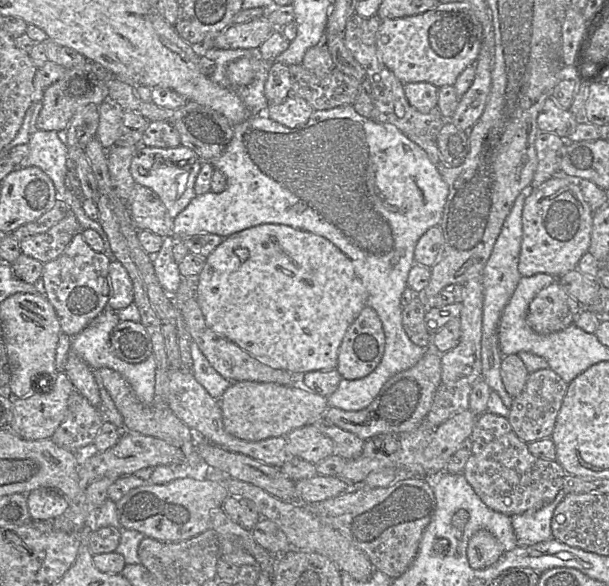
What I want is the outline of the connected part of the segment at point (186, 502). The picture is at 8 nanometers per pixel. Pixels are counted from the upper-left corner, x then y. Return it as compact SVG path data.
M180 474L164 485L132 489L115 504L123 527L161 542L179 542L211 529L211 511L222 507L228 496L227 489L216 481L196 480L187 474Z

